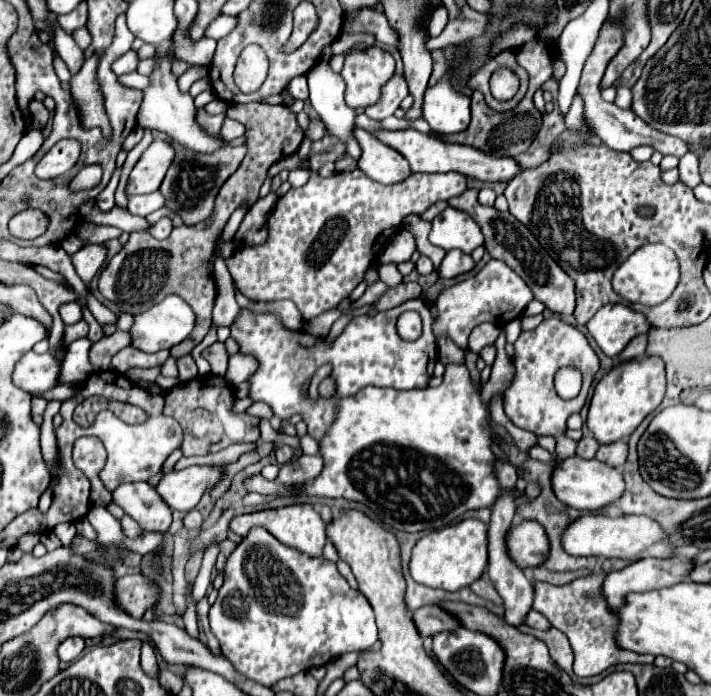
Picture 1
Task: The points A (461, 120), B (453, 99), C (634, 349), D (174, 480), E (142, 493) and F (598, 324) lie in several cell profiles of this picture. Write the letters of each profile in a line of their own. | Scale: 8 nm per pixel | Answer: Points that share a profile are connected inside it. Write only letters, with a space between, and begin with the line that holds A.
A B
C
D
E
F

